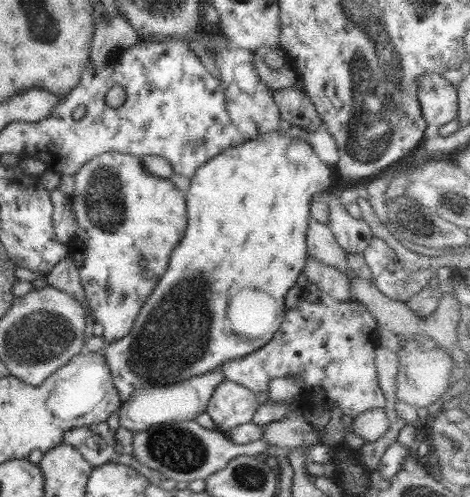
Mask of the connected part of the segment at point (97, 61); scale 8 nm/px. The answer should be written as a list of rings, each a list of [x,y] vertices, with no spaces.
[[[100,1],[94,10],[95,29],[89,60],[93,66],[100,67],[108,61],[111,52],[136,44],[139,36],[115,1]]]

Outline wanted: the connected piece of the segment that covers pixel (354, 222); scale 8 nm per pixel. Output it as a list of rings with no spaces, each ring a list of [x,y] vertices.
[[[330,195],[328,200],[328,226],[337,238],[338,244],[346,254],[362,254],[374,237],[367,222],[350,216],[342,207],[338,196]]]

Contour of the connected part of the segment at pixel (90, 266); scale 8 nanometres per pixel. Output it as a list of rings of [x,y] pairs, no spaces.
[[[107,151],[96,156],[82,165],[82,169],[72,178],[74,187],[70,197],[78,228],[68,255],[78,268],[96,321],[104,327],[102,338],[111,343],[130,332],[142,305],[166,272],[171,252],[188,225],[186,198],[170,180],[149,174],[141,158],[118,151]]]

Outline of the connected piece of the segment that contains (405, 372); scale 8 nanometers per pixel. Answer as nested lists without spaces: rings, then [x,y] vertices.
[[[404,349],[397,351],[397,359],[398,372],[395,377],[397,400],[407,402],[417,408],[437,409],[439,404],[445,400],[454,359],[445,349],[434,349],[430,352]]]

